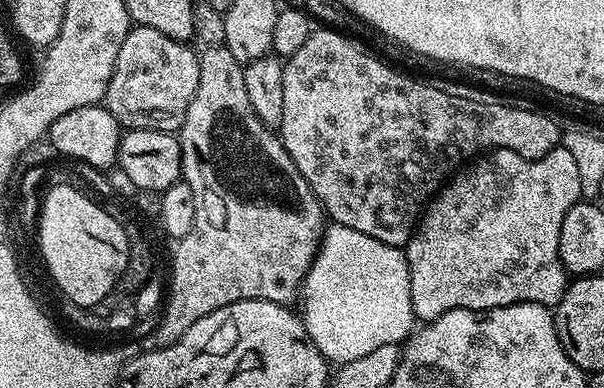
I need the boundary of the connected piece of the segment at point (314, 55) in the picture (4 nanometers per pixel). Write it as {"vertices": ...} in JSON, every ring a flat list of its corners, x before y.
{"vertices":[[312,29,309,40,293,56,283,63,283,79,285,80,285,110,281,112,281,120,277,133,283,139,283,146,289,152,293,164,297,164,297,172,305,176,309,188,323,205,324,215,334,225,353,228,353,232,361,232,365,236,373,236,373,240,381,240,381,244,406,247,415,227,430,203,433,195,462,167,468,160,492,150,508,150,517,152,522,158,540,158,550,150,554,150,561,142,561,126,558,126,547,114,539,110,530,110,527,106,510,106,510,101,500,100,496,95,482,89,467,86,434,86,431,82,422,82,419,78,410,78,391,66,386,66,379,58,374,58,365,47,335,30]]}

